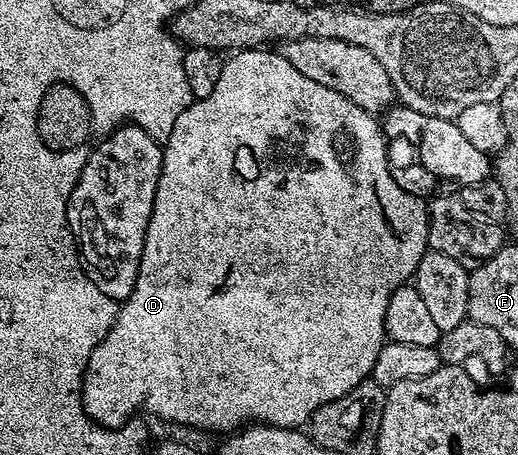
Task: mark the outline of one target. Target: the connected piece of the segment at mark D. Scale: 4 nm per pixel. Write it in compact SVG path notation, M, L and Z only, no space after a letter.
M246 49L230 54L225 59L223 73L219 73L219 82L215 84L215 89L208 97L194 99L189 106L179 113L179 118L175 120L175 129L171 129L171 137L167 137L163 144L161 153L161 172L159 173L159 185L155 189L155 201L151 209L151 217L147 225L147 233L143 241L143 253L139 261L139 273L135 277L135 285L131 293L120 304L117 320L113 322L113 327L103 337L103 341L93 350L91 357L85 366L85 374L81 381L81 402L85 405L85 413L97 424L98 427L108 427L110 429L121 429L126 426L132 415L137 415L142 411L145 415L154 415L157 419L166 419L169 423L178 423L181 427L198 427L201 431L225 431L232 433L246 425L254 423L266 423L269 427L292 427L300 428L308 424L310 417L316 413L323 405L351 393L355 385L359 385L364 379L370 378L373 374L375 357L379 357L379 349L385 342L385 314L387 313L387 301L391 301L391 293L395 289L406 286L416 276L419 261L425 256L429 247L429 209L426 200L416 199L409 191L404 191L397 184L395 176L389 172L389 155L385 152L387 140L382 124L374 116L367 114L359 105L347 101L335 89L327 89L327 85L318 85L311 81L311 77L303 77L299 69L291 66L291 61L283 57L273 49Z

